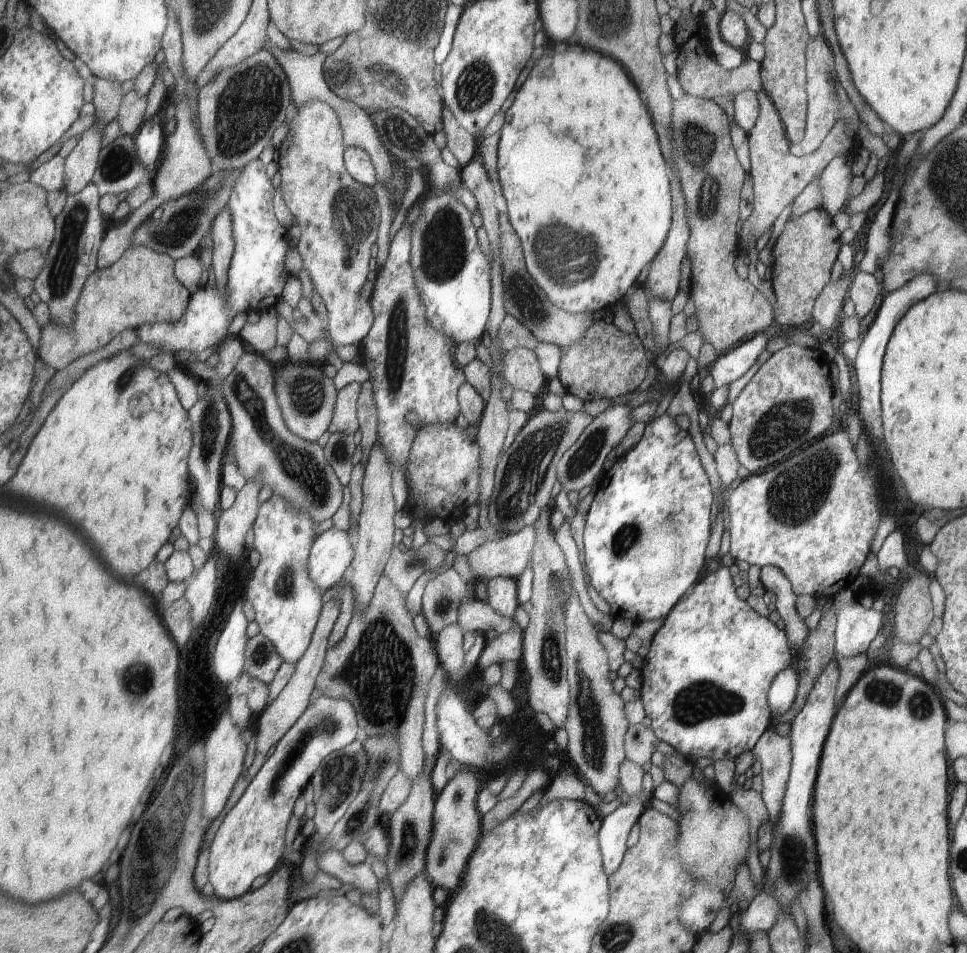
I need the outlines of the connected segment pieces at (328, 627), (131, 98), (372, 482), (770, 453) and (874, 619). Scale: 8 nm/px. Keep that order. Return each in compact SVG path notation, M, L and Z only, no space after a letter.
M334 599L324 604L312 643L303 655L303 658L298 662L292 681L287 684L283 692L260 714L258 730L255 733L257 744L254 762L259 762L259 764L266 763L266 760L270 757L269 750L279 743L285 734L295 726L295 723L311 704L311 697L315 690L318 676L321 674L328 650L330 649L330 636L341 614L341 605L341 601Z
M135 89L129 91L122 100L118 116L120 135L135 136L145 122L145 113L148 109L148 94L140 95Z
M379 443L373 447L364 478L363 492L364 503L358 520L358 540L355 543L356 555L352 566L354 568L352 583L356 592L356 611L364 611L372 602L376 586L380 583L384 575L385 567L388 566L395 542L395 496L393 496L393 470L391 470L390 460L383 450L384 446Z
M786 345L768 356L767 360L744 388L739 392L735 401L730 404L732 417L728 424L730 432L730 445L735 449L738 463L749 473L761 472L779 462L787 454L799 448L809 438L817 438L823 434L833 418L831 412L831 382L829 382L829 366L821 350L802 347L800 345Z
M855 588L839 589L831 597L836 609L834 626L834 652L836 656L852 657L866 652L868 644L879 632L883 612L865 609L853 596Z

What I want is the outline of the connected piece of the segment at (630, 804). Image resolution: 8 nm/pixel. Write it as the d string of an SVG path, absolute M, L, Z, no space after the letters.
M632 796L628 798L627 802L621 803L602 818L598 830L599 845L604 871L607 874L611 874L621 862L627 848L625 845L627 834L644 809L640 796Z

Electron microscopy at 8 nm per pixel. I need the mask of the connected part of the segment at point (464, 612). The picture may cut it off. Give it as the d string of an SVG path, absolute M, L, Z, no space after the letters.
M467 597L462 600L460 606L460 613L458 614L458 621L463 627L465 632L473 632L475 630L477 633L489 632L489 630L495 630L499 635L508 631L511 627L516 626L515 619L513 617L504 617L500 615L488 602L483 603L475 597Z

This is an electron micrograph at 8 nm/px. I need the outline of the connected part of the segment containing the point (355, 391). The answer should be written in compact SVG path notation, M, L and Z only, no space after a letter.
M354 382L339 391L334 408L334 417L330 426L332 433L354 433L360 428L358 400L363 388L362 384Z

